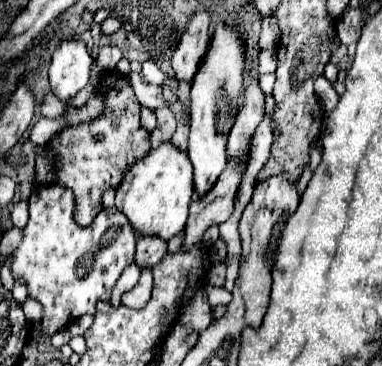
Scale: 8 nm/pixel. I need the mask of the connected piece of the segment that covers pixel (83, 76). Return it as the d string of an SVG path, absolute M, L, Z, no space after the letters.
M62 40L52 54L48 68L52 92L62 100L72 98L88 84L92 62L94 60L82 40Z

